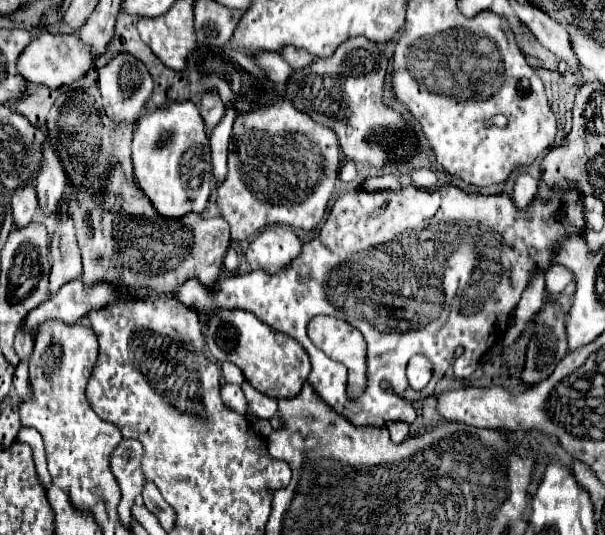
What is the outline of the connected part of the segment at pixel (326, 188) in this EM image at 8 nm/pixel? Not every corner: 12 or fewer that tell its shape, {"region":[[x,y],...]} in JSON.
{"region":[[290,101],[238,115],[218,207],[232,241],[314,229],[336,133]]}

